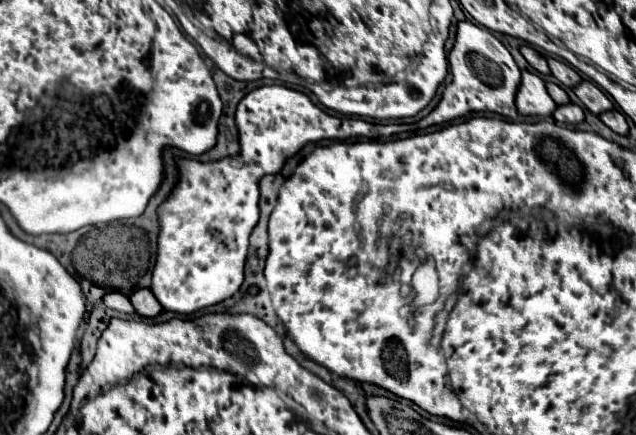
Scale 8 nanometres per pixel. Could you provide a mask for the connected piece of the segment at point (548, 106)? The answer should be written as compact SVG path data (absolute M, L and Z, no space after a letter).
M523 71L523 81L519 85L515 105L521 115L537 117L549 117L557 107L545 89L545 81L529 71Z

